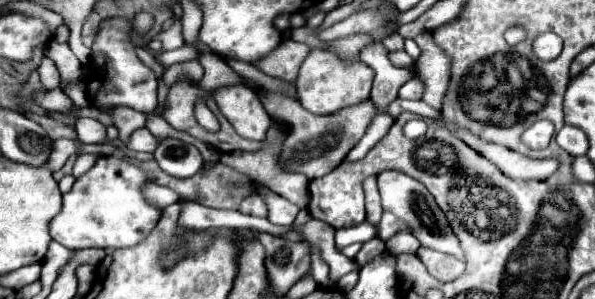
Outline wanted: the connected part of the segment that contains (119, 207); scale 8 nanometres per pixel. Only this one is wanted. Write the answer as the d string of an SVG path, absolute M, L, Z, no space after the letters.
M99 156L93 168L75 180L71 192L63 194L61 214L55 216L51 224L53 240L71 250L83 250L83 248L115 248L117 250L117 248L137 246L149 236L149 232L157 226L163 214L161 208L155 208L145 200L143 186L147 182L151 182L151 178L129 160L115 158L115 156Z

